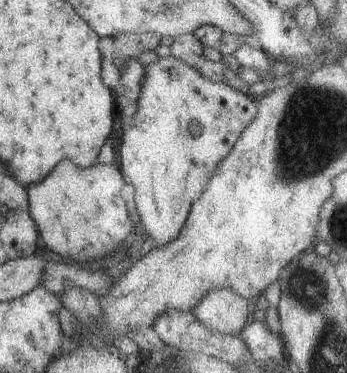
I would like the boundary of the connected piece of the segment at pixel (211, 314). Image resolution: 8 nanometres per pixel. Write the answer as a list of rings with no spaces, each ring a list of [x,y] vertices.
[[[222,288],[205,293],[192,311],[194,318],[208,331],[239,336],[250,320],[252,308],[243,297]]]

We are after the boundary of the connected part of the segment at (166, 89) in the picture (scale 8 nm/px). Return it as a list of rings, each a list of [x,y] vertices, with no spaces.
[[[171,55],[157,57],[143,70],[135,112],[129,126],[119,134],[119,169],[124,180],[133,187],[139,222],[156,247],[167,244],[181,230],[192,202],[205,190],[211,173],[229,154],[243,129],[256,115],[257,101],[255,97],[243,95],[222,82],[212,83],[187,63]]]

